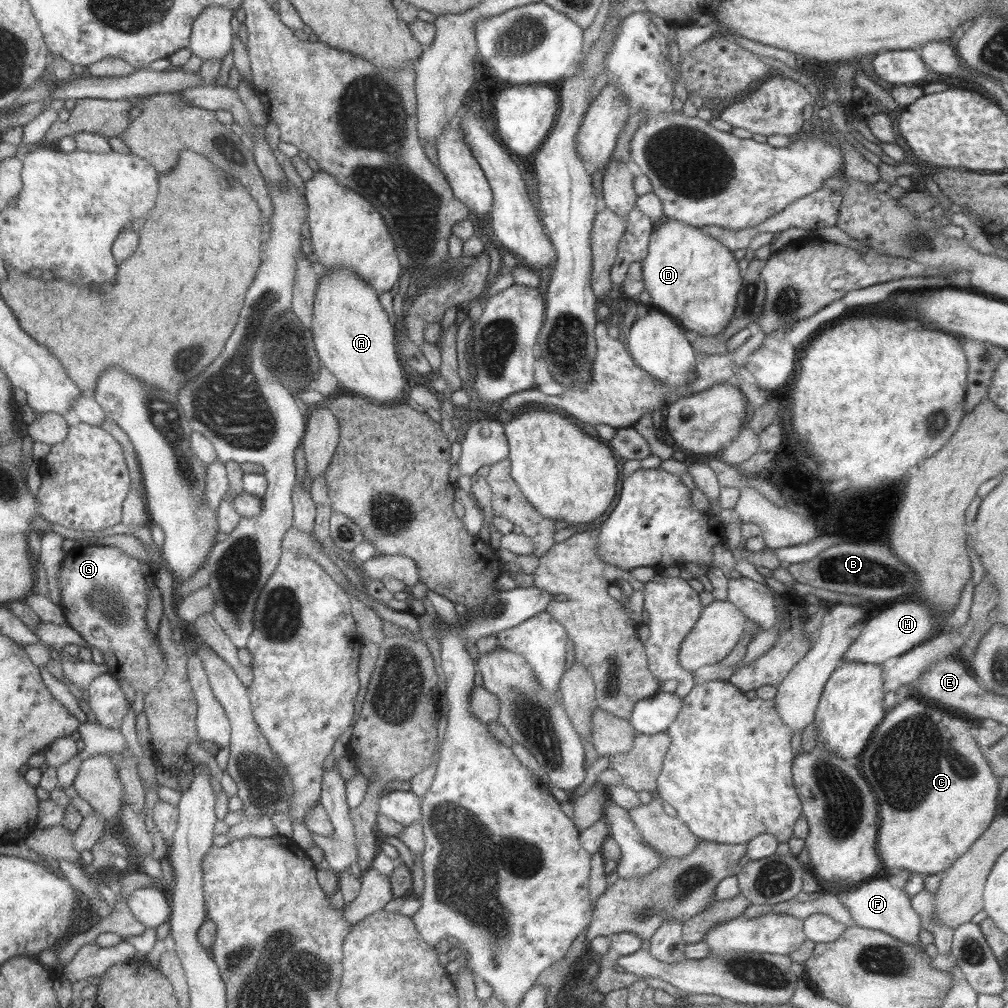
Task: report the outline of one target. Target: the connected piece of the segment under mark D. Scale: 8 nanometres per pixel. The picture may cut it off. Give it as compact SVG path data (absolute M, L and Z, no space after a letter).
M667 219L653 228L649 236L647 257L643 260L643 281L645 290L652 297L650 305L680 321L688 332L696 332L696 334L709 337L722 333L734 316L737 298L743 283L738 261L733 251L726 248L716 238L706 234L702 227Z

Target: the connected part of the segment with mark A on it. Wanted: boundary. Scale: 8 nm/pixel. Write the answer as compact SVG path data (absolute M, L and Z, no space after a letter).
M338 265L328 269L321 275L318 288L314 293L313 304L313 325L315 349L318 353L321 364L336 376L340 390L346 389L366 397L370 401L380 404L396 405L405 402L406 394L404 387L403 366L400 364L399 351L397 349L398 329L392 326L388 313L384 311L379 294L368 286L368 282L344 265Z

